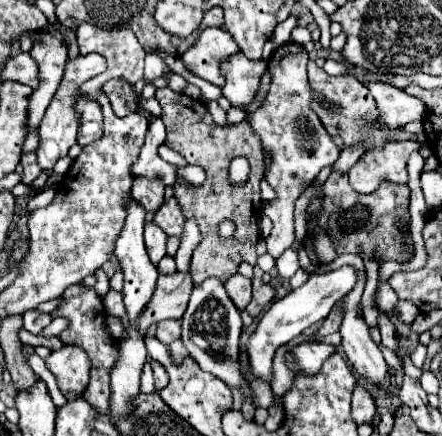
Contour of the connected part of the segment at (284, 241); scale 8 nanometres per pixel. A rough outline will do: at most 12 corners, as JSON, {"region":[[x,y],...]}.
{"region":[[276,48],[248,124],[270,154],[266,238],[294,242],[294,202],[340,148],[310,108],[308,52]]}

